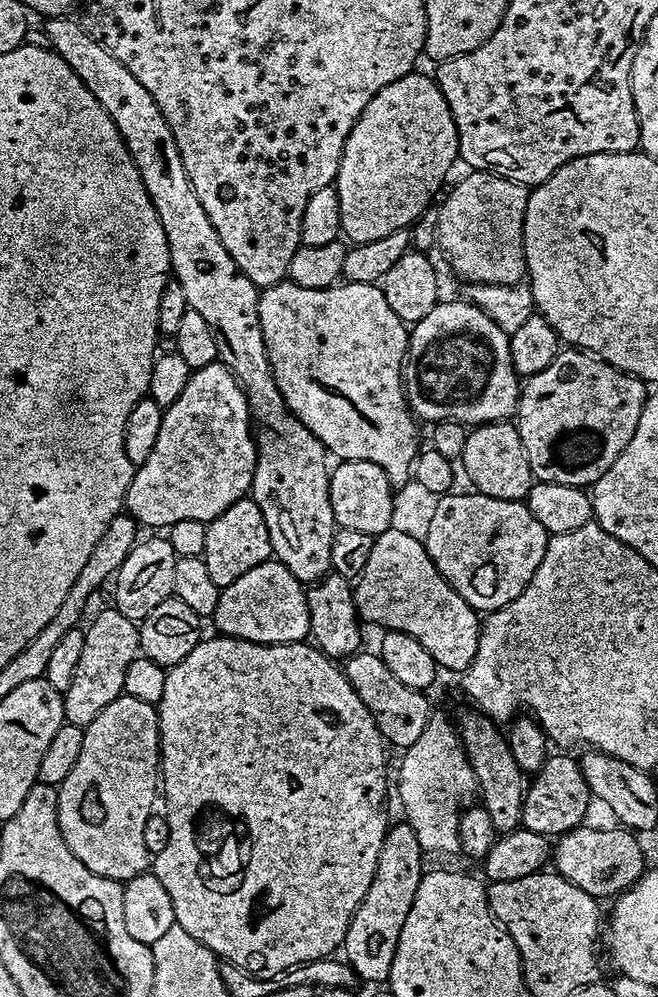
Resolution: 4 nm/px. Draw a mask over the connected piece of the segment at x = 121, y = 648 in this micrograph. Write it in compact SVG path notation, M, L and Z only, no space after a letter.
M114 606L104 608L92 620L92 625L84 628L82 655L74 670L74 682L63 692L64 718L67 723L87 728L110 702L123 693L126 682L126 669L140 652L140 629L137 621L126 618Z

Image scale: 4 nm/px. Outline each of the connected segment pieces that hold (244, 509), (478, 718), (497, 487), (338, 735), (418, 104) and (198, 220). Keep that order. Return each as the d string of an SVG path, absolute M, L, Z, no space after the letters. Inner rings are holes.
M251 498L234 502L234 506L222 510L218 518L207 521L207 526L206 546L202 558L206 562L206 571L209 572L211 580L220 588L230 586L230 582L242 578L246 570L254 570L254 566L266 562L272 556L266 518Z
M471 711L461 716L456 728L461 747L464 748L474 770L480 806L486 810L498 834L512 832L521 825L521 806L524 804L526 791L524 773L514 761L513 752L501 727L484 713Z
M501 422L498 424L478 424L469 431L466 446L459 459L464 463L464 472L468 475L471 486L477 493L489 495L490 498L523 501L534 483L534 477L526 458L522 438L518 434L515 423Z
M212 634L212 637L201 638L173 668L167 669L166 690L162 690L162 698L158 705L160 714L160 771L159 779L162 781L162 804L164 800L164 812L168 815L168 837L164 840L164 845L160 848L160 853L155 853L150 864L150 871L153 876L166 886L166 894L170 894L170 902L174 902L174 914L176 924L186 934L190 934L198 942L202 942L221 961L238 966L242 970L252 973L253 976L263 976L274 978L280 972L285 972L288 968L297 968L299 964L308 964L311 960L322 960L333 955L332 952L341 947L346 938L346 930L352 921L352 915L358 910L366 890L370 890L370 882L374 878L374 870L378 866L378 854L382 850L384 835L389 830L390 819L384 813L384 799L390 796L390 776L388 780L388 768L384 765L384 748L386 741L380 735L378 726L374 718L370 718L370 710L362 706L362 698L354 694L350 682L345 678L343 671L333 661L329 660L319 648L308 642L298 644L255 644L249 640L239 640L233 636L223 634Z
M413 70L398 78L398 82L382 86L382 90L378 90L378 94L366 102L366 110L362 110L354 122L342 150L334 181L342 214L341 233L349 236L352 244L361 244L386 238L386 234L394 234L394 230L412 226L435 198L440 183L447 178L452 163L457 163L459 154L460 139L450 106L431 75L423 76L420 70Z
M153 102L152 108L107 108L106 112L110 114L111 121L118 127L124 145L135 162L143 185L146 186L155 213L158 214L162 230L166 233L173 277L185 291L188 306L197 310L214 331L217 357L231 370L245 392L249 394L255 394L255 392L275 393L276 383L269 366L269 358L265 354L265 339L262 338L260 315L258 314L259 289L242 274L242 270L239 270L230 254L227 253L218 232L214 226L210 225L210 218L207 217L206 210L203 210L202 204L193 190L173 131L170 130L161 108L156 102Z

